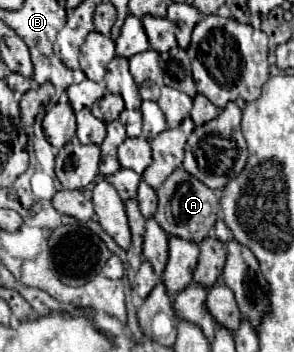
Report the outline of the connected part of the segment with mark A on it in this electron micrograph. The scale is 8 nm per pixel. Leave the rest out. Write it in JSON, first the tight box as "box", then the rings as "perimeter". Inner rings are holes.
{"box":[154,168,218,244],"perimeter":[[[178,168],[166,178],[166,182],[156,192],[160,202],[158,202],[154,220],[164,228],[166,234],[178,236],[182,240],[190,240],[196,244],[200,244],[206,236],[210,236],[214,222],[218,218],[218,198],[208,186],[204,186],[198,178],[190,176],[184,168]]]}

